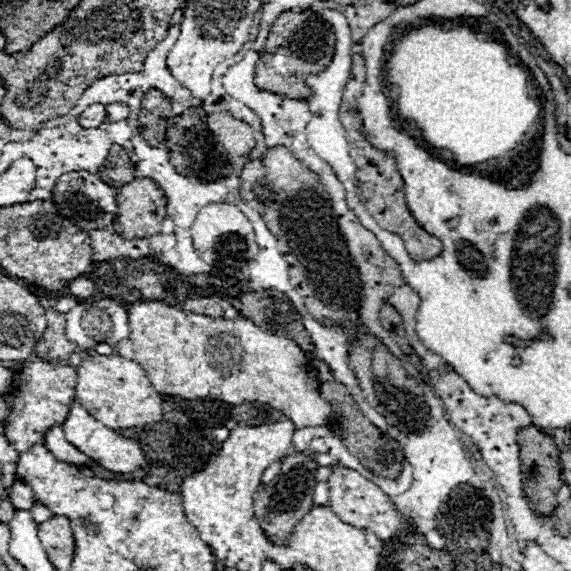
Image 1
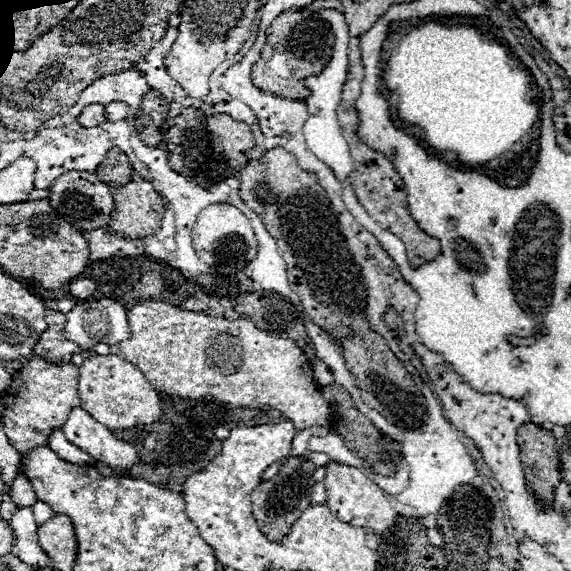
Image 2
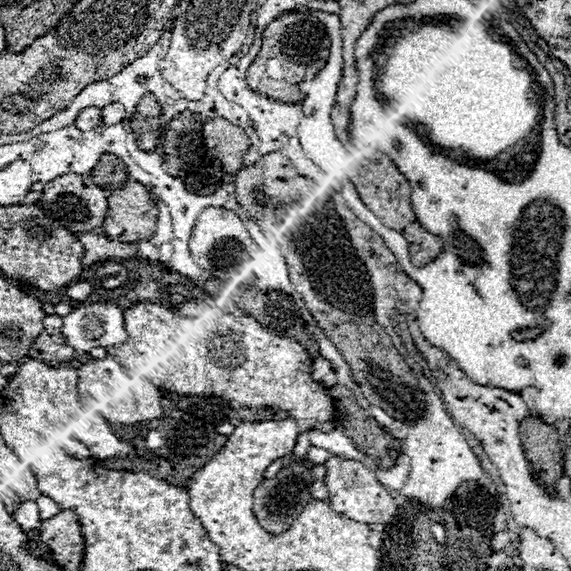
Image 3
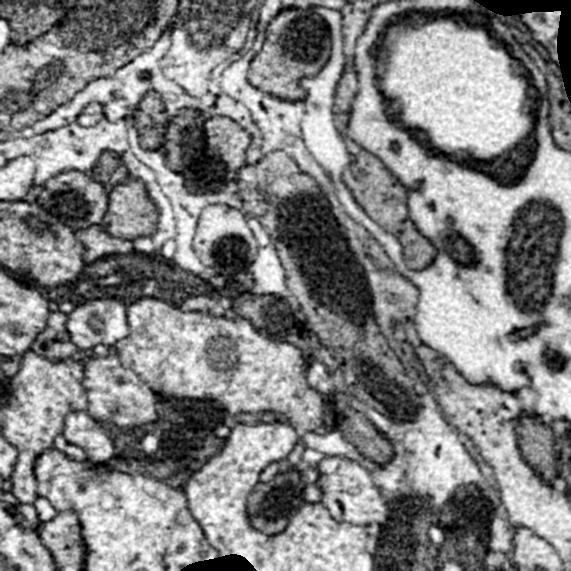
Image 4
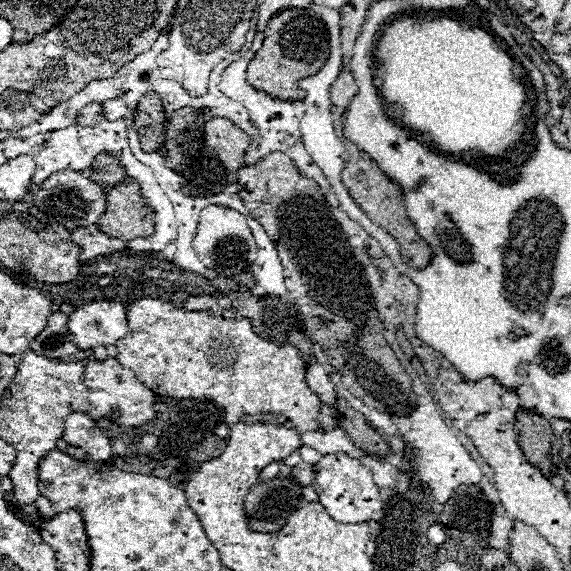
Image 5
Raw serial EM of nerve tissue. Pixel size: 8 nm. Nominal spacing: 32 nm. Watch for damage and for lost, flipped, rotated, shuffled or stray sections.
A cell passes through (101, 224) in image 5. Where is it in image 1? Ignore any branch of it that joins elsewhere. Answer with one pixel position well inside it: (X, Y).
(141, 208)

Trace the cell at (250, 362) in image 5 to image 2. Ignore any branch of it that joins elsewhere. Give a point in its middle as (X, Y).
(190, 356)

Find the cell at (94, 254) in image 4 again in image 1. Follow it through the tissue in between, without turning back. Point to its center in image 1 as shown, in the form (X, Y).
(106, 245)

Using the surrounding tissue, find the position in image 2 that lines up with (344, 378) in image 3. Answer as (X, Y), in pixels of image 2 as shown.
(341, 381)

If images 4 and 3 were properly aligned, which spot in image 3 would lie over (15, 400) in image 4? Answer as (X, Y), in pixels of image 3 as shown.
(12, 403)

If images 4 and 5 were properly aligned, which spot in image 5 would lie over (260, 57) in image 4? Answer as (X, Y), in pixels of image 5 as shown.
(260, 57)

